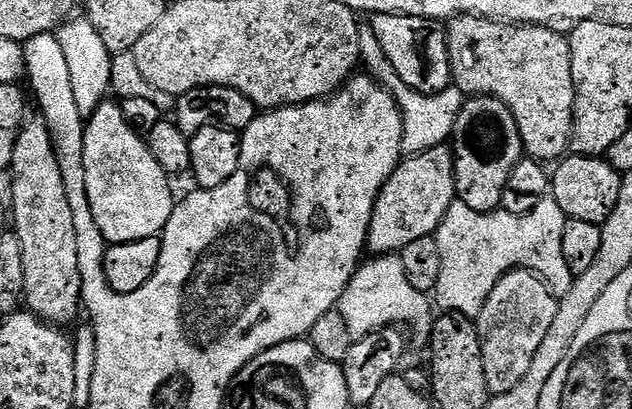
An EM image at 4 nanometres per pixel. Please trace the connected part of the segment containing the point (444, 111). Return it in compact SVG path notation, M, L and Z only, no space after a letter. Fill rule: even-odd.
M367 20L360 21L359 44L362 67L370 77L376 79L381 86L391 91L393 98L397 102L401 113L404 116L404 134L402 151L406 155L422 154L433 147L444 145L451 137L454 122L458 112L464 102L465 95L460 89L450 86L440 94L425 94L415 91L409 85L404 84L391 67L391 62L387 60L386 53L379 45L379 40L375 37L372 23Z

